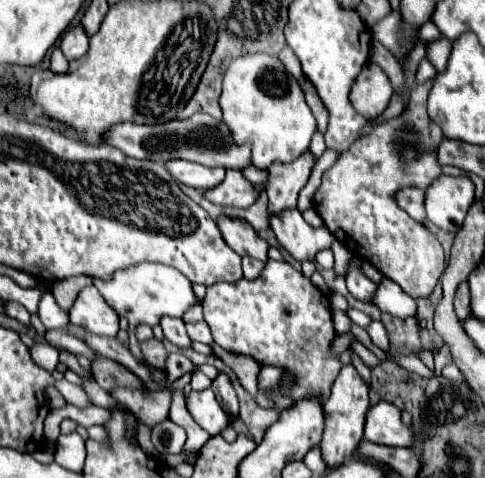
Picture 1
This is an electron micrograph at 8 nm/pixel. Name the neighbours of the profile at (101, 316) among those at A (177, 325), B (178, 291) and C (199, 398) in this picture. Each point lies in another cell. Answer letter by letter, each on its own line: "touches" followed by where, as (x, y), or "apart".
A: apart
B: touches (105, 300)
C: apart

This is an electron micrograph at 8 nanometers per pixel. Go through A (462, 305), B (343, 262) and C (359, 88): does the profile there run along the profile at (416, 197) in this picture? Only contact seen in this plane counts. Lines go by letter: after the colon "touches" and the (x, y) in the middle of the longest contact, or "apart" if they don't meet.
A: apart
B: apart
C: apart

